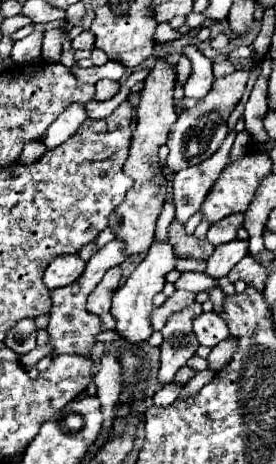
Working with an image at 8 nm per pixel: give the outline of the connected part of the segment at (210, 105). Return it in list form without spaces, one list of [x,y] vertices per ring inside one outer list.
[[[247,68],[243,70],[235,70],[233,74],[225,76],[225,78],[217,78],[213,82],[213,88],[209,90],[209,94],[191,110],[183,110],[177,118],[177,122],[173,124],[173,130],[169,134],[167,146],[171,150],[169,158],[167,158],[167,168],[175,174],[183,168],[189,168],[197,162],[203,162],[209,154],[213,154],[213,150],[217,150],[217,146],[221,144],[221,138],[225,138],[225,130],[227,130],[227,118],[233,110],[233,106],[239,102],[243,88],[247,84]]]

